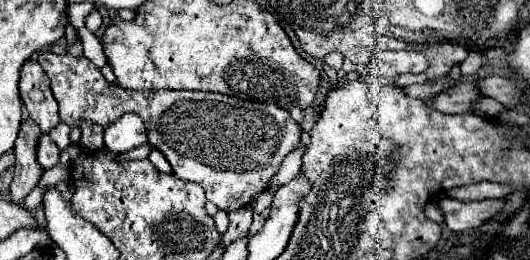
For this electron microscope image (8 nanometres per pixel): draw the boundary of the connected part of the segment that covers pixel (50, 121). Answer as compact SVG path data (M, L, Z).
M26 61L20 71L20 97L42 133L48 133L60 123L58 103L52 95L48 75L36 61Z

